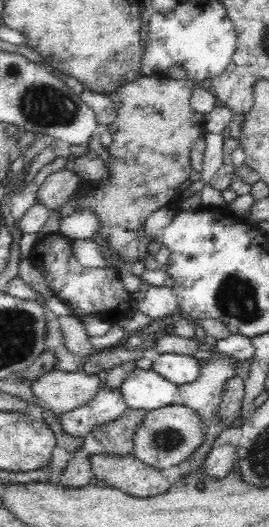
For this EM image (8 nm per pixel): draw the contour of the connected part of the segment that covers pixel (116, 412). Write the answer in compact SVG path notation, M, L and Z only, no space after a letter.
M103 387L84 406L59 415L60 428L74 438L85 438L94 429L120 418L126 404L119 390Z

